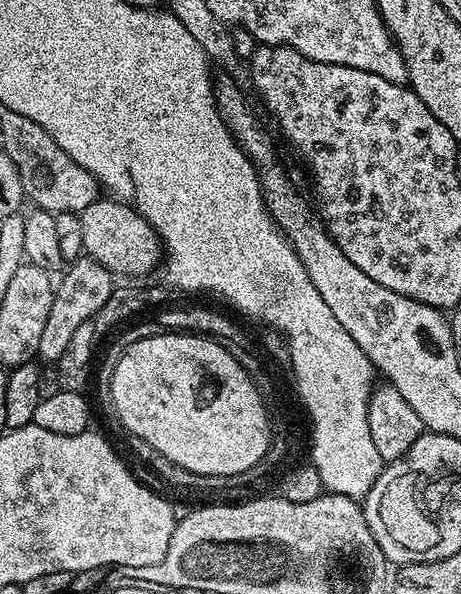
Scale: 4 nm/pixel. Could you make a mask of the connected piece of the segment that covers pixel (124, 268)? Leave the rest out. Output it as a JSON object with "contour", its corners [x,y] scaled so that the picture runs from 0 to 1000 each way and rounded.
{"contour":[[[219,335],[195,342],[195,348],[178,354],[169,364],[178,375],[182,426],[202,439],[221,443],[221,449],[236,453],[254,468],[312,466],[349,451],[347,397],[284,345],[249,335]]]}

